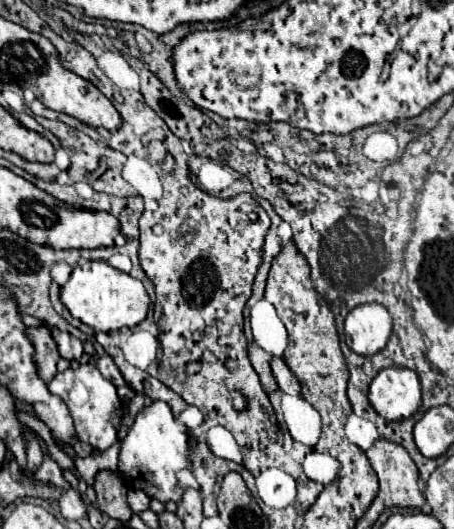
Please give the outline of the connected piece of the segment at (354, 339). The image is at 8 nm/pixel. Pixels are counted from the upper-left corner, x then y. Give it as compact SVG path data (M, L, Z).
M363 303L345 317L345 337L351 351L373 355L381 351L391 335L391 315L379 303Z

